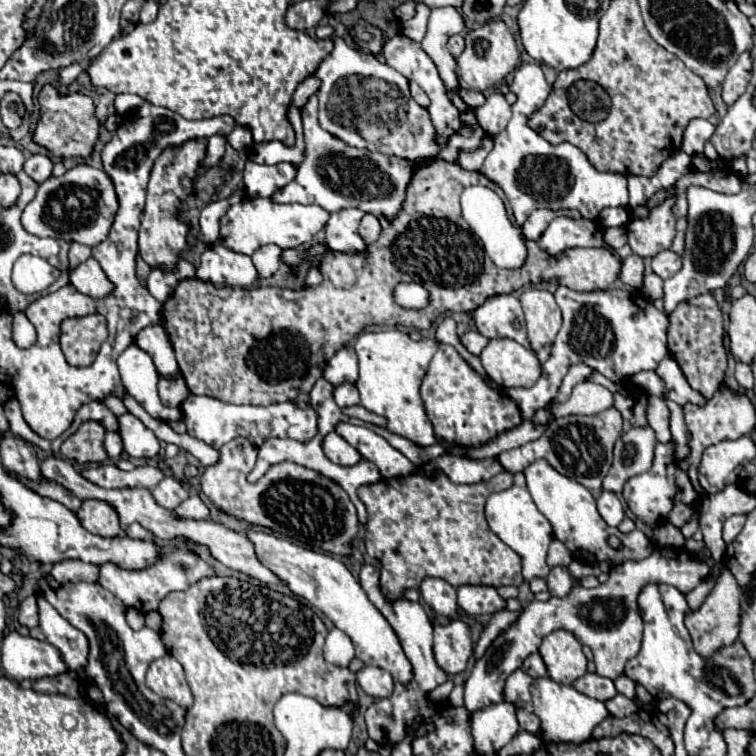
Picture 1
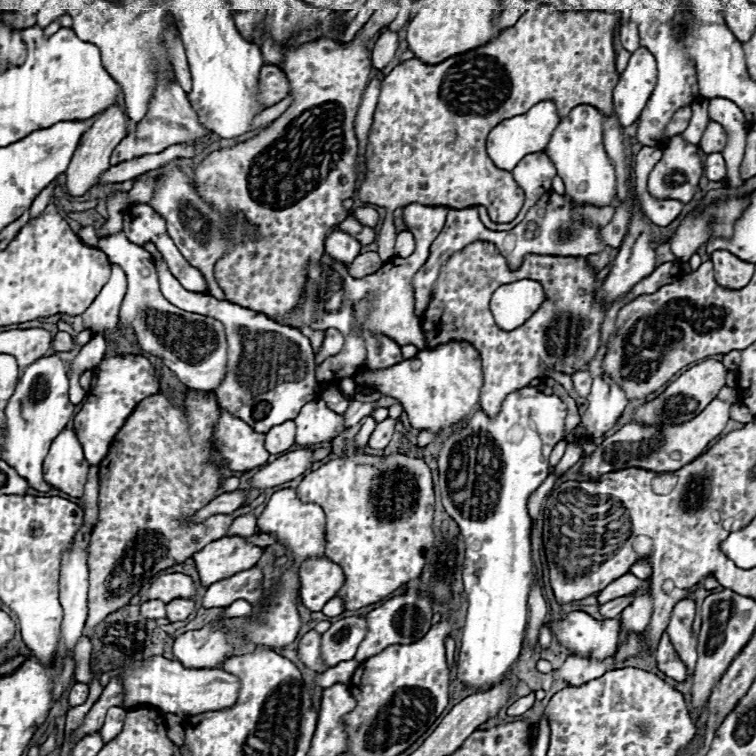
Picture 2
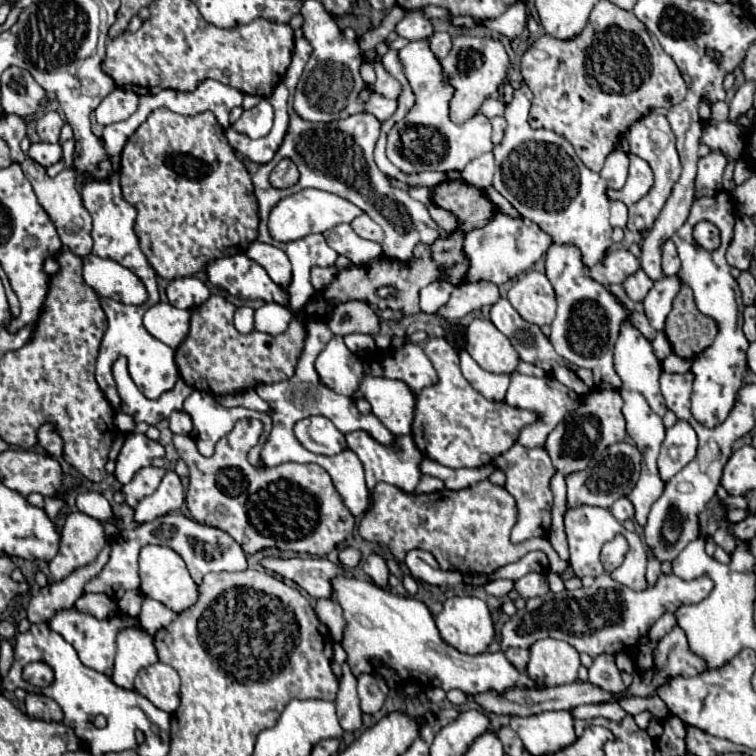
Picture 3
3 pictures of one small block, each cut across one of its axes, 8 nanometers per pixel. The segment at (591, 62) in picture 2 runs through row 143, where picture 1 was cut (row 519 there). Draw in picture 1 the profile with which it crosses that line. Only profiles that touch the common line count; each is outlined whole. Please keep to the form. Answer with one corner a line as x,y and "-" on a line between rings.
416,468
408,476
400,478
384,478
370,486
358,488
358,498
364,502
368,510
366,522
366,552
372,558
378,558
382,564
380,586
386,600
400,600
404,590
420,588
424,578
442,578
454,588
466,584
484,584
484,586
520,586
520,556
506,546
486,524
484,504
492,492
502,492
510,488
514,482
510,472
500,472
490,482
460,486
450,482
450,478
442,472
426,476
422,468

